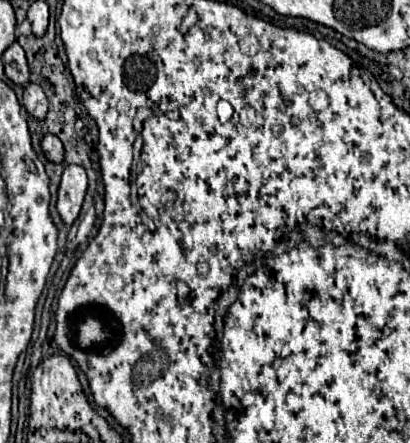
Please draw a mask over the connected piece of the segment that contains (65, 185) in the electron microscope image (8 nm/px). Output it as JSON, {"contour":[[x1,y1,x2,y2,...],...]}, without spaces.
{"contour":[[69,164,63,170,61,186,59,186,59,200,57,210,65,224,73,224,81,212,83,200,87,194,87,172,79,164]]}

